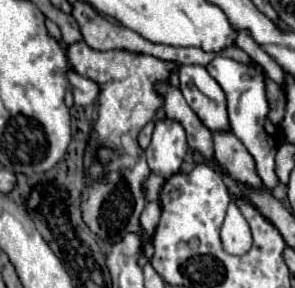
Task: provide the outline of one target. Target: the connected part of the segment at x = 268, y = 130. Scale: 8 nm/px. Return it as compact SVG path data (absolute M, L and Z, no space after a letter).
M215 57L207 65L209 75L219 83L227 97L227 113L229 113L229 127L237 135L237 139L245 145L245 149L253 155L257 165L257 175L267 189L279 185L275 175L275 153L277 153L277 127L267 119L267 97L265 97L265 83L261 67L247 67L227 57Z

